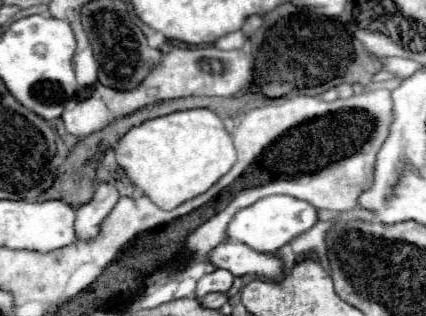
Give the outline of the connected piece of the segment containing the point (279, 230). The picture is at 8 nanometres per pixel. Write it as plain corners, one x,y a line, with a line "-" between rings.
268,196
258,200
256,204
240,210
228,226
228,238
232,242
248,244
260,252
276,252
286,246
294,238
308,232
318,222
318,208
306,200
298,200
294,196

